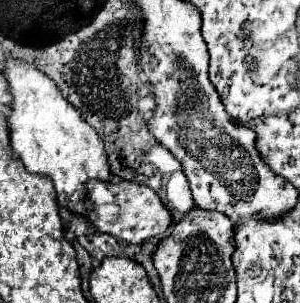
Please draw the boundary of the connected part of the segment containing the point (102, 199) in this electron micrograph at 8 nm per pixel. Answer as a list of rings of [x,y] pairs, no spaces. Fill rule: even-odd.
[[[90,179],[86,183],[86,209],[88,209],[86,211],[88,221],[98,231],[114,235],[128,243],[142,243],[150,237],[162,235],[172,221],[170,211],[162,205],[156,191],[134,181]]]

